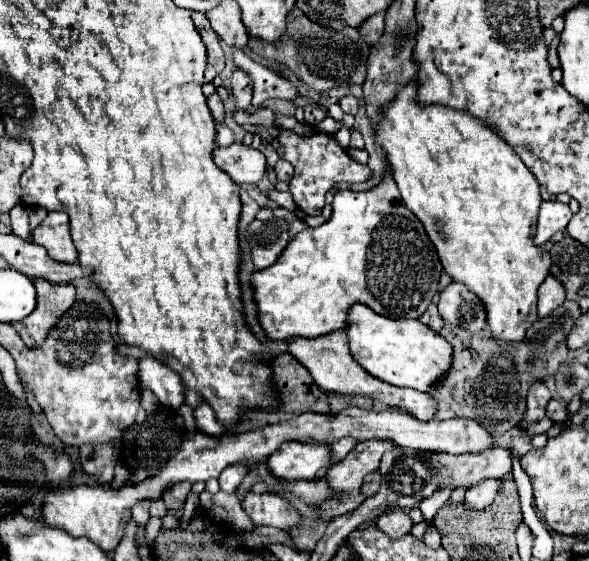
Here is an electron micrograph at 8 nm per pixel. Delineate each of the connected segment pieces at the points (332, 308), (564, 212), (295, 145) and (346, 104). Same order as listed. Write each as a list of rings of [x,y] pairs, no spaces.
[[[391,172],[385,176],[385,180],[377,188],[373,188],[369,192],[339,192],[339,194],[335,194],[335,200],[333,200],[333,214],[331,214],[331,218],[323,226],[305,228],[303,232],[299,232],[285,246],[285,252],[281,252],[281,256],[277,258],[275,264],[271,264],[265,270],[253,272],[249,284],[253,286],[253,298],[255,298],[255,304],[257,304],[259,324],[265,330],[265,336],[269,340],[289,340],[289,338],[297,338],[297,336],[301,336],[301,338],[315,338],[315,336],[325,336],[325,334],[335,332],[335,330],[345,330],[345,324],[349,324],[347,314],[349,314],[349,308],[353,304],[365,304],[373,312],[377,312],[381,316],[387,316],[387,318],[419,318],[425,312],[425,308],[431,304],[433,296],[437,294],[437,286],[439,286],[439,278],[441,278],[443,268],[441,268],[439,256],[435,252],[435,246],[431,244],[431,240],[429,240],[423,224],[401,202],[403,202],[401,194],[397,190],[397,184],[395,184]]]
[[[543,200],[539,208],[534,244],[543,246],[555,232],[563,232],[571,220],[571,210],[559,200]]]
[[[279,130],[277,136],[281,148],[277,150],[279,158],[287,160],[293,164],[295,174],[289,182],[289,192],[297,204],[297,208],[309,216],[317,216],[323,210],[325,204],[325,194],[339,182],[345,184],[355,184],[355,182],[365,182],[371,178],[369,166],[363,166],[355,162],[345,148],[339,146],[339,142],[331,134],[323,132],[313,132],[311,136],[299,136],[291,130]]]
[[[351,94],[343,96],[339,104],[341,104],[341,108],[343,108],[343,112],[345,112],[345,114],[353,114],[353,116],[355,116],[355,114],[357,114],[357,110],[359,110],[359,100],[357,100],[355,96],[351,96]]]

